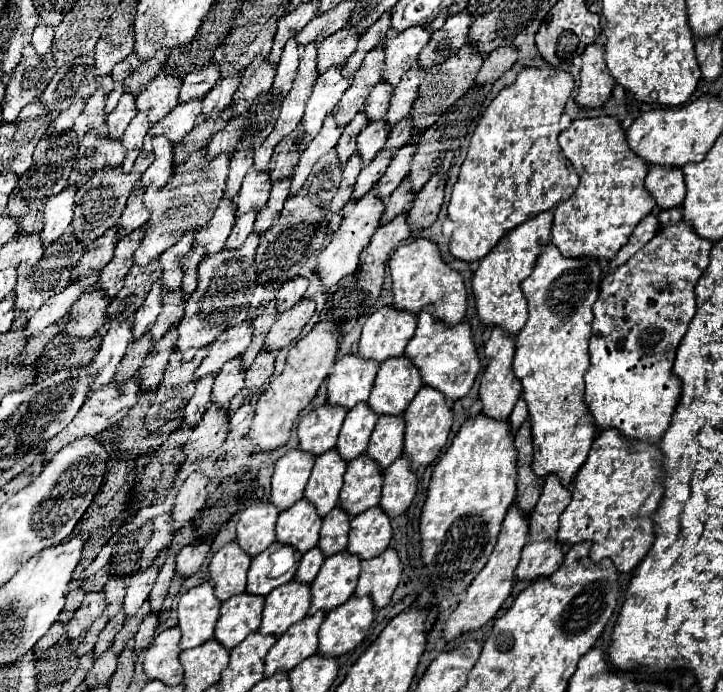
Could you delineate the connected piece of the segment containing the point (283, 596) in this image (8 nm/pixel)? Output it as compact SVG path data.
M289 581L273 589L265 597L263 621L259 633L263 635L283 635L293 623L301 621L309 611L309 583Z

